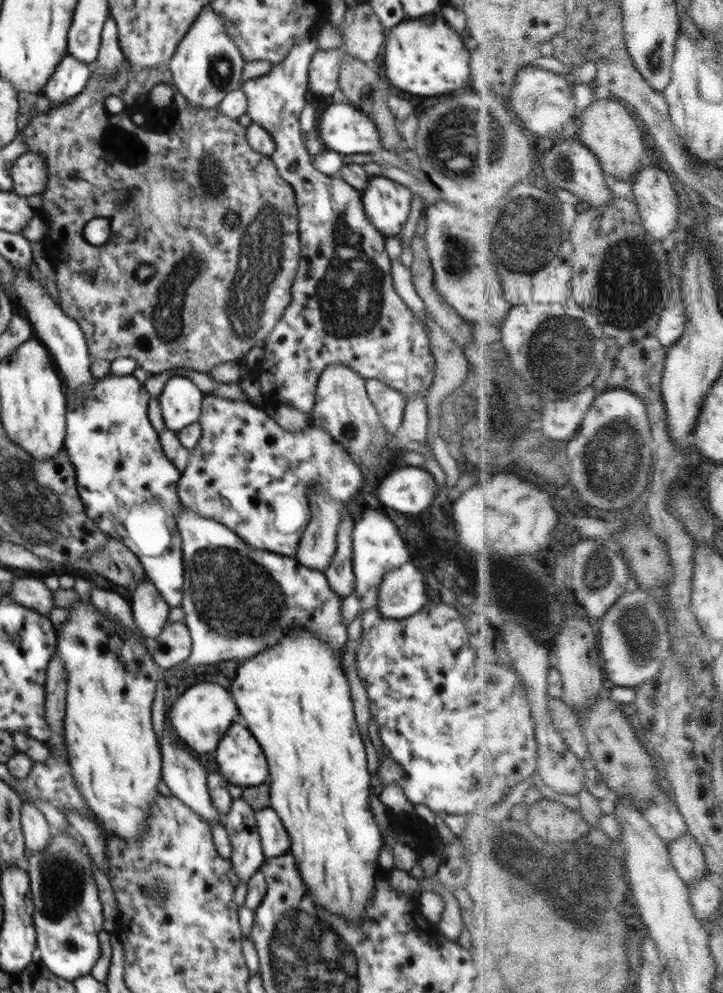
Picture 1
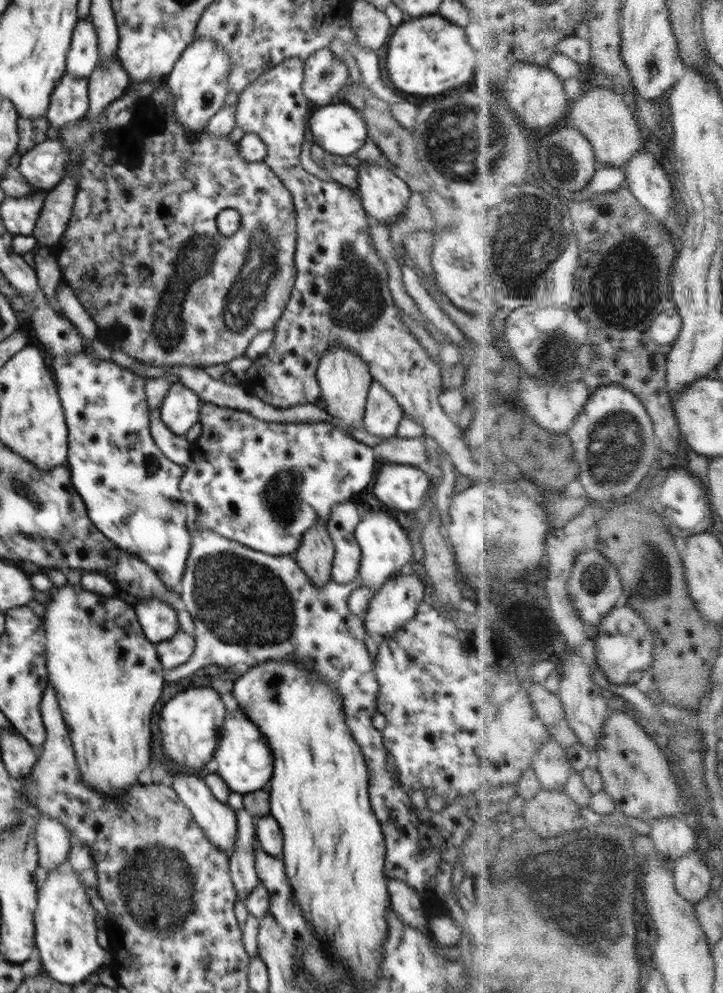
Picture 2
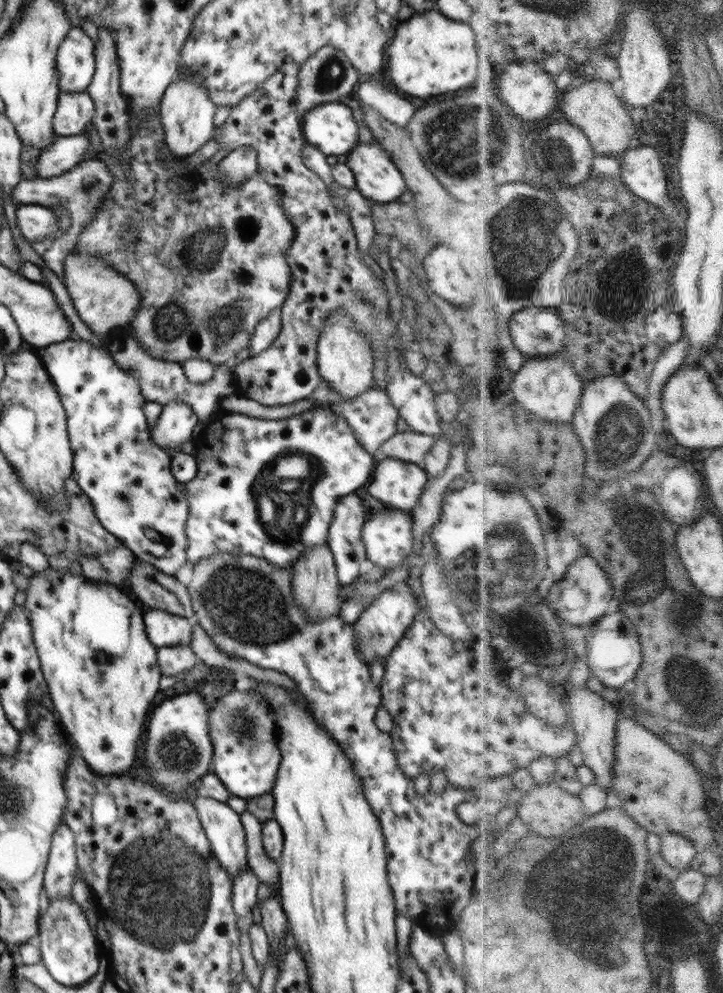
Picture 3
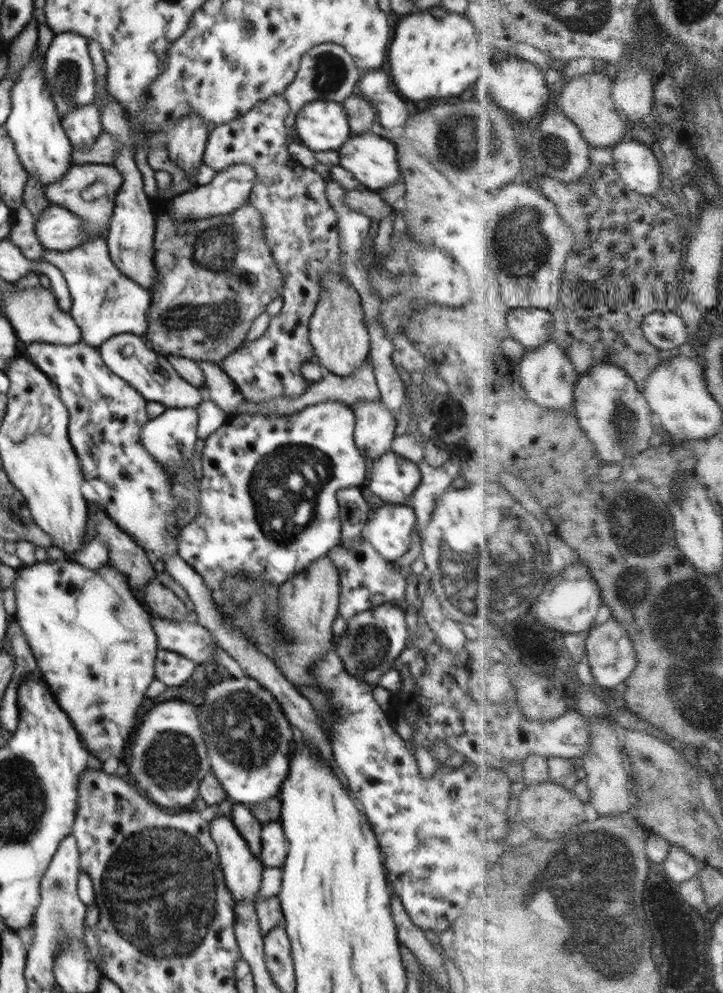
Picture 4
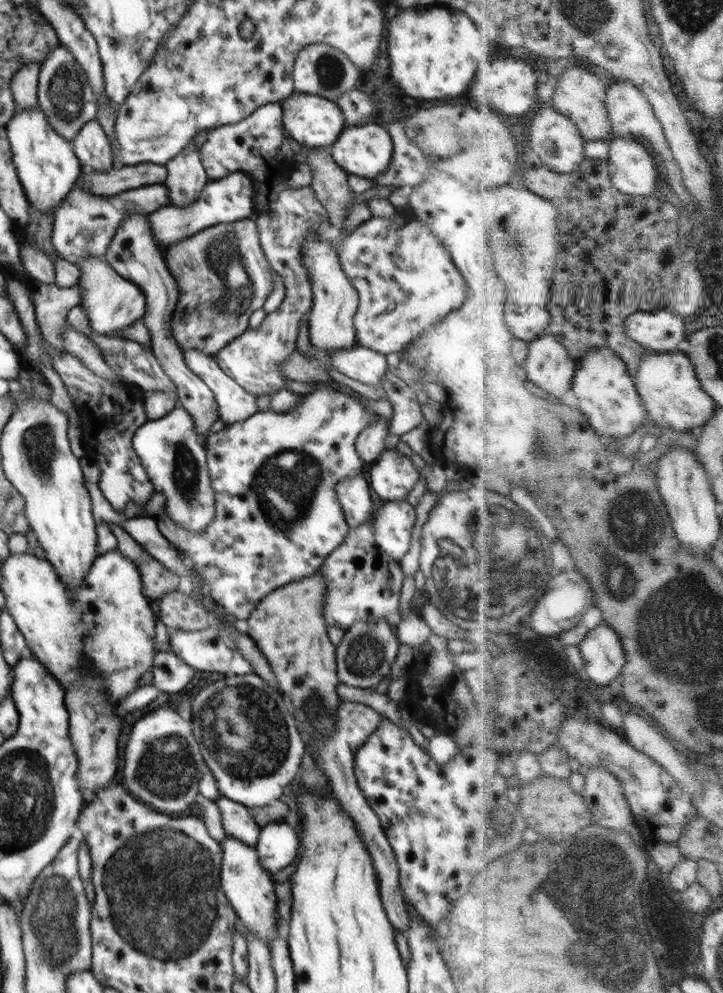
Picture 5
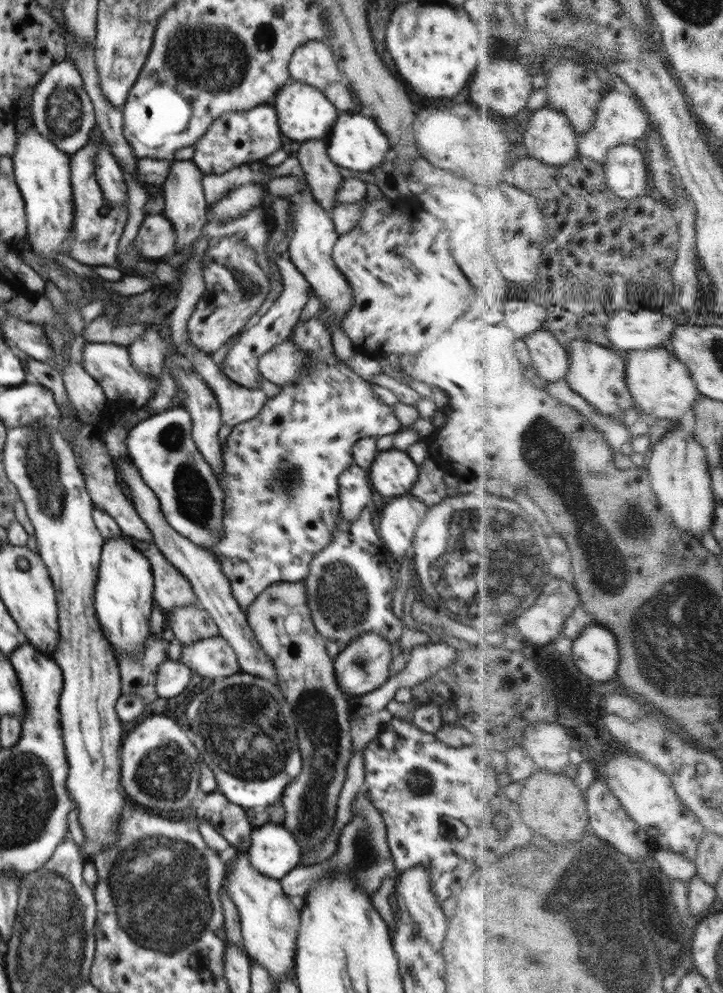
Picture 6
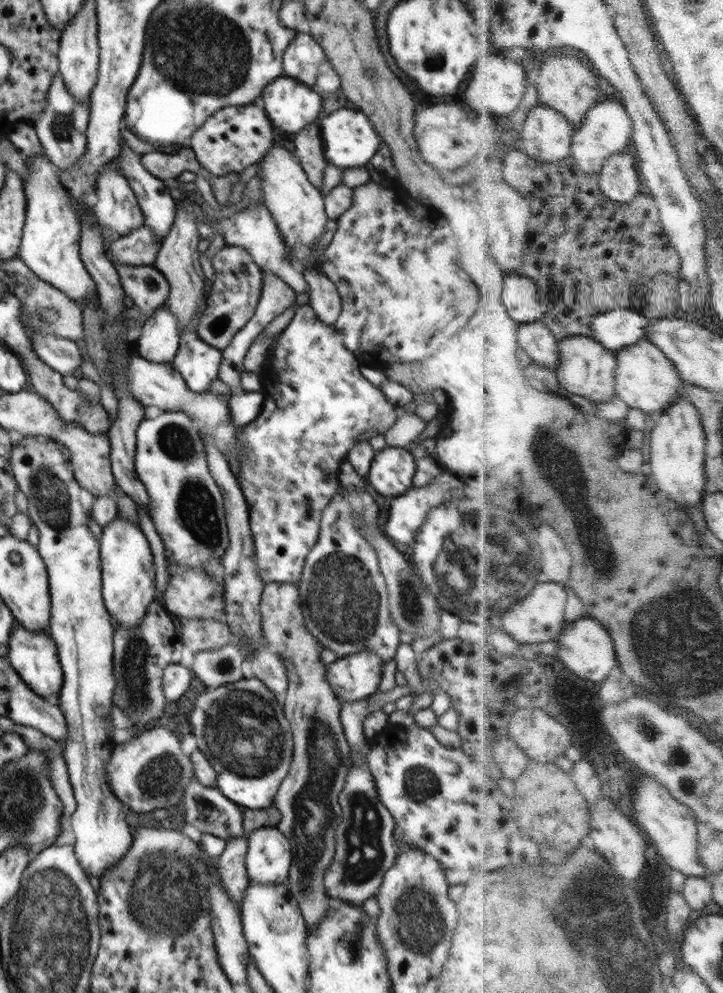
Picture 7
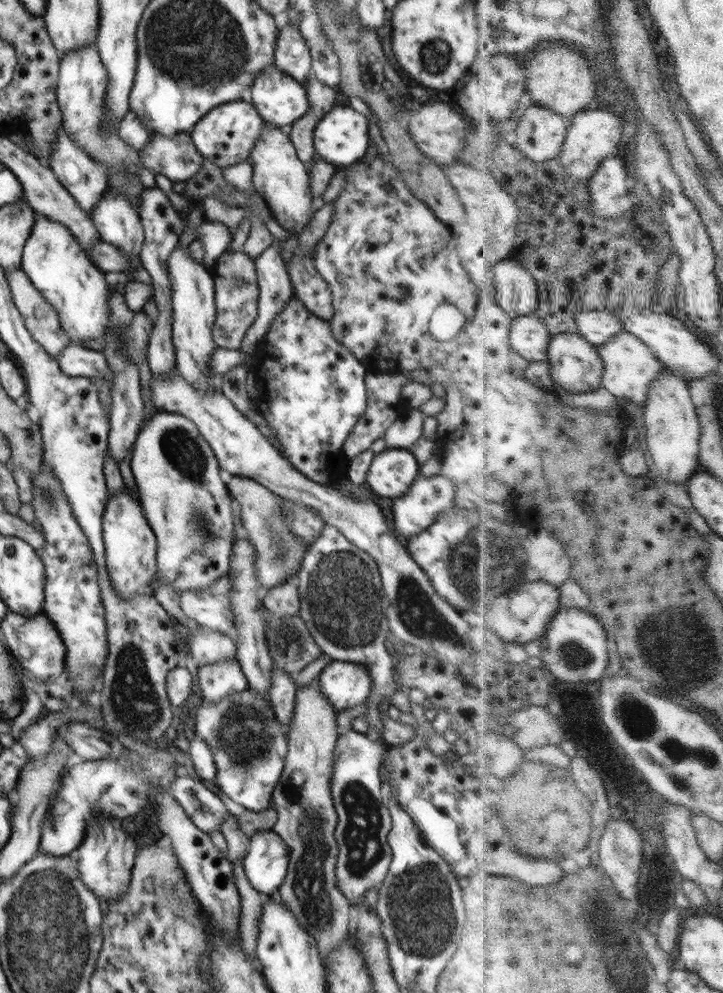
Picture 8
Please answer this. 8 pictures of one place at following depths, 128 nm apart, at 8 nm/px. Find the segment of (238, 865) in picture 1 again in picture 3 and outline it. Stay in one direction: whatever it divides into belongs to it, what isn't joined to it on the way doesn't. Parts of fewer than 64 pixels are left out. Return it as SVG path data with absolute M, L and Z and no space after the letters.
M250 867L242 869L233 879L232 904L236 913L236 926L241 931L249 931L254 924L252 909L258 900L258 886L261 883Z

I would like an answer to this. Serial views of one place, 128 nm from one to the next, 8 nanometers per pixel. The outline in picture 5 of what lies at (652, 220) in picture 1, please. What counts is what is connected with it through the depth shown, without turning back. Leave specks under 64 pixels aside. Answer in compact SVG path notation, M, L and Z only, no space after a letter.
M626 136L613 138L609 159L614 185L629 195L654 195L658 188L658 162L650 150Z

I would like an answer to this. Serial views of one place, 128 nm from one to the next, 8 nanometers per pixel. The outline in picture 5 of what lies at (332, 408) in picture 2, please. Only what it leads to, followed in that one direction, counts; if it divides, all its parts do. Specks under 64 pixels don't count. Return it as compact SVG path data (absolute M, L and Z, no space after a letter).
M314 234L306 240L303 249L302 262L308 271L313 292L313 307L308 314L309 338L311 344L322 352L358 347L354 314L358 310L359 294L350 277L342 270L339 256L333 247L330 244L330 238L322 240L320 236Z

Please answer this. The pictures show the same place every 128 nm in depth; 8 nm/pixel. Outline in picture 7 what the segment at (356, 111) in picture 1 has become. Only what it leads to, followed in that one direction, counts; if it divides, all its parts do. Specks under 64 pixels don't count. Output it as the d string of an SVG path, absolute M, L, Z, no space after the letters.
M279 75L262 92L258 103L265 109L272 126L296 134L304 126L316 123L323 116L320 93L292 77Z

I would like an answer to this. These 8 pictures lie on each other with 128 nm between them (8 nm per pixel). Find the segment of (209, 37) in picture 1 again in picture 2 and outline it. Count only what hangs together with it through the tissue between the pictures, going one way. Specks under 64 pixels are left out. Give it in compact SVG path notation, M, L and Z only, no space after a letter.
M200 36L182 52L174 63L172 71L165 79L165 84L174 99L175 114L182 132L193 137L207 128L210 118L223 108L224 98L228 96L228 76L230 76L230 55L213 38Z

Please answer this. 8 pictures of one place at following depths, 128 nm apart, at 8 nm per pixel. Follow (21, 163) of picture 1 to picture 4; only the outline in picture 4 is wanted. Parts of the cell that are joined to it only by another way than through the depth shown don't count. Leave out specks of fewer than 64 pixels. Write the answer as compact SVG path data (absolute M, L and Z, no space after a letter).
M102 131L94 143L84 147L72 147L72 164L114 164L116 157L116 140Z

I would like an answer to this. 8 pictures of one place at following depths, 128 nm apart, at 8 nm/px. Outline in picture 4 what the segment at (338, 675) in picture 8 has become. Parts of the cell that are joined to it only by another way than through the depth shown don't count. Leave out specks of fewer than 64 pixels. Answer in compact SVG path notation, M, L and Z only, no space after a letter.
M382 604L348 620L346 632L341 635L336 651L350 675L375 685L382 673L393 668L396 657L406 648L407 641L405 608L395 604Z

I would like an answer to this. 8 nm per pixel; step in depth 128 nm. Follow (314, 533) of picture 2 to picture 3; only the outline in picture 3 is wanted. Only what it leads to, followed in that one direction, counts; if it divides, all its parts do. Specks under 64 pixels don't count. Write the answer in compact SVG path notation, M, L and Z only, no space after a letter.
M327 544L306 547L294 561L292 576L293 594L297 604L308 613L308 620L326 619L341 611L342 601L338 599L340 584L332 551Z

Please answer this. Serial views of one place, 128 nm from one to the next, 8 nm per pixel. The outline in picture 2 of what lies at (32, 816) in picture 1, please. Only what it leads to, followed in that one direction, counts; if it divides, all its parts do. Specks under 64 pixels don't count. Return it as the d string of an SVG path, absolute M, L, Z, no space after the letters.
M40 815L36 821L34 840L38 848L38 865L50 873L58 865L68 860L68 854L72 846L70 834L60 820L50 818L48 815Z

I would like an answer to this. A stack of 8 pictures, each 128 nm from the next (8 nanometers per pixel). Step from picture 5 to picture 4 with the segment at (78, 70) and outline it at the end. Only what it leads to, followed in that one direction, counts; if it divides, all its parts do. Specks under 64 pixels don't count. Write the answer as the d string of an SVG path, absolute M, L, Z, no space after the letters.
M58 33L45 52L44 77L60 118L74 108L95 102L96 72L88 45L89 40L77 33Z

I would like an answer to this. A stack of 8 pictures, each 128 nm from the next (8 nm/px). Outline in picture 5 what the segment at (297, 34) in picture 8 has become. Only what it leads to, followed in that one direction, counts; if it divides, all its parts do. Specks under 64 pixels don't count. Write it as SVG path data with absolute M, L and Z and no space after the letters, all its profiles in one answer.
M323 43L310 44L294 60L293 84L295 94L314 94L336 100L336 96L359 86L361 70L339 49Z

